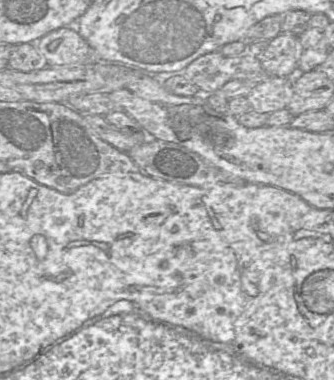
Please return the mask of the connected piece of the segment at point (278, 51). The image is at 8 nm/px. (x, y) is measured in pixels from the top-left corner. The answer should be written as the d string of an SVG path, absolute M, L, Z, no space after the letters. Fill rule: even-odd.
M281 32L269 40L267 48L257 57L271 77L293 78L298 73L299 38Z

